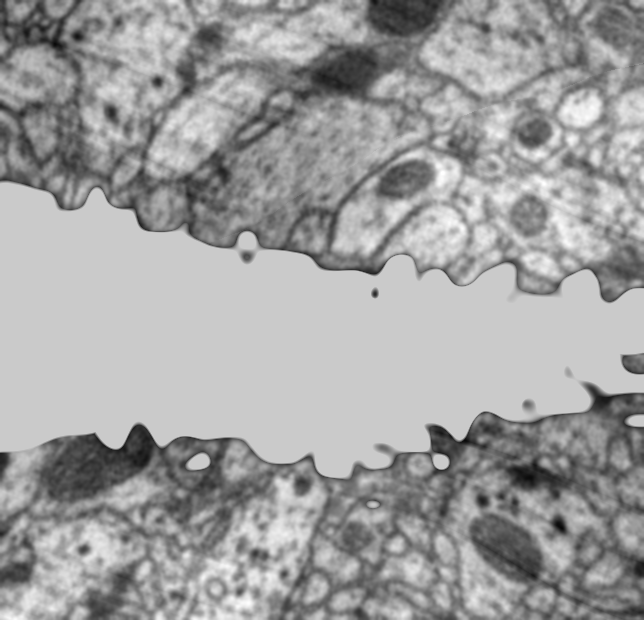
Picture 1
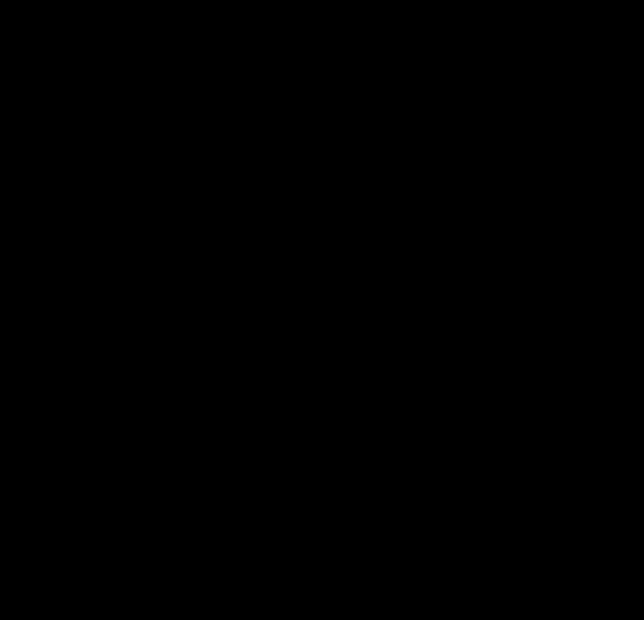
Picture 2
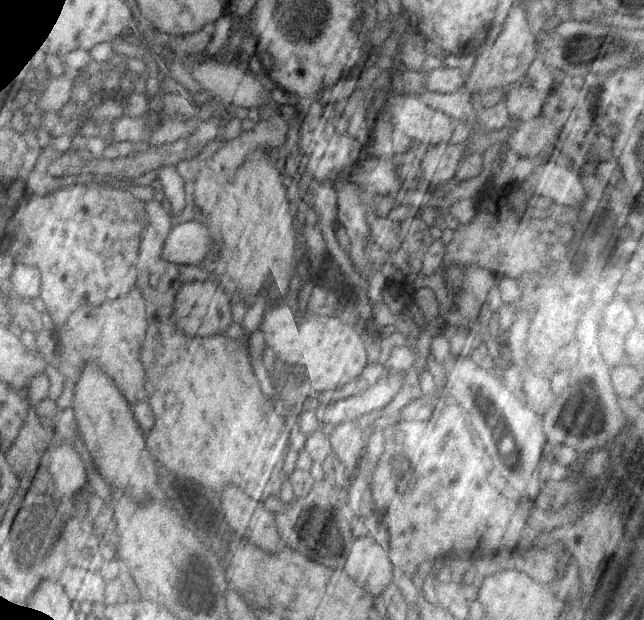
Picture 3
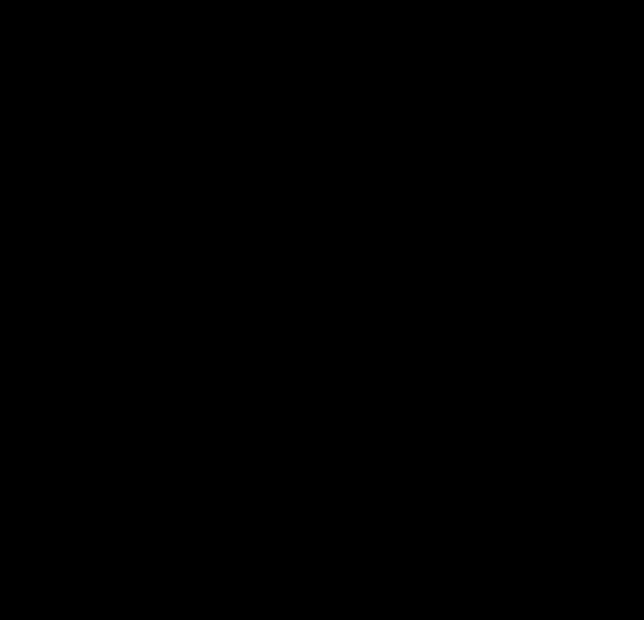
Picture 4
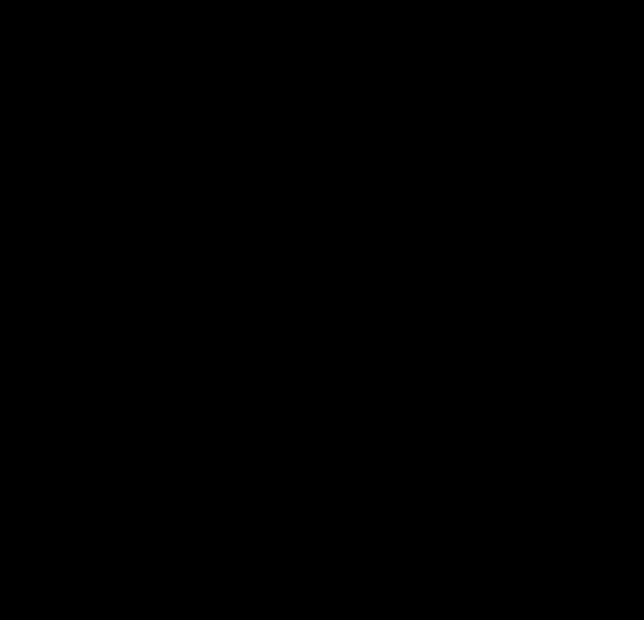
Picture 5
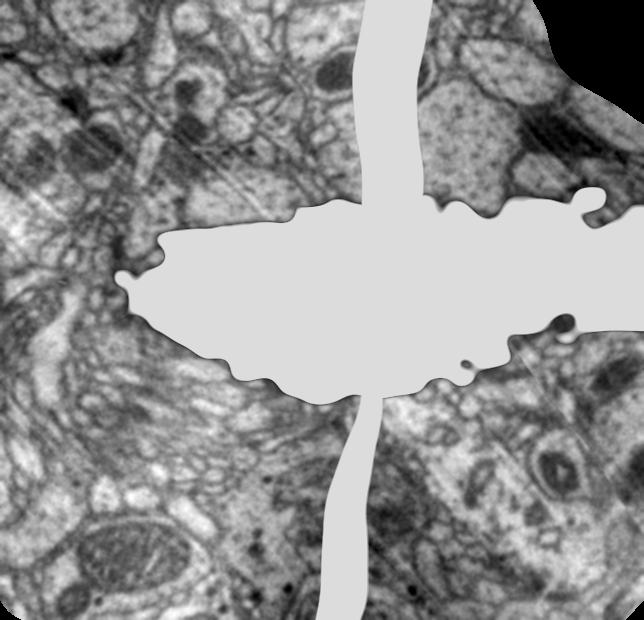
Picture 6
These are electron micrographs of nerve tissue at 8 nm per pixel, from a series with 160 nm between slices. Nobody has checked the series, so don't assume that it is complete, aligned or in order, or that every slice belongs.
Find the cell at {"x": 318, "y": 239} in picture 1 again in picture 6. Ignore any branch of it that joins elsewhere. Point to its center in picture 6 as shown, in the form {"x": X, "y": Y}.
{"x": 237, "y": 123}

